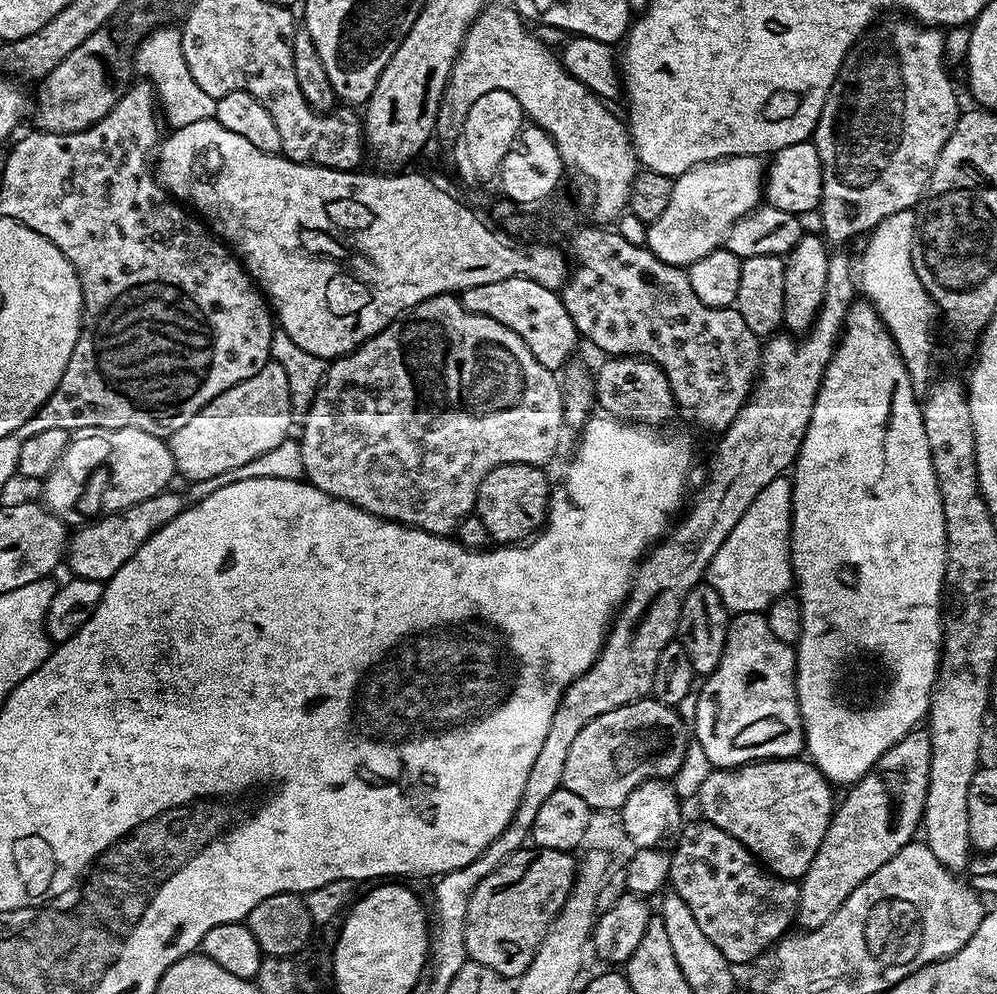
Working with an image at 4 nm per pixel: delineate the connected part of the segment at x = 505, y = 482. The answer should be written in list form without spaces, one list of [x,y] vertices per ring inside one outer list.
[[[507,464],[498,466],[482,478],[482,486],[478,486],[476,495],[475,515],[482,518],[489,537],[500,546],[516,546],[527,542],[543,529],[544,521],[548,518],[548,501],[550,499],[550,483],[543,467],[534,464]]]

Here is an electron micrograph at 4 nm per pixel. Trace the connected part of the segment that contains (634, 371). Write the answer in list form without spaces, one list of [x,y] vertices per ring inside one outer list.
[[[608,356],[596,372],[594,400],[601,413],[634,424],[661,426],[677,413],[670,382],[654,361],[644,356]]]

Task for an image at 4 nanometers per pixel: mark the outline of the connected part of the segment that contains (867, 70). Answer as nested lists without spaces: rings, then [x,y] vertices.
[[[884,18],[873,23],[846,54],[836,75],[834,86],[830,86],[826,106],[822,106],[822,114],[818,118],[814,133],[818,158],[822,162],[822,198],[818,217],[820,216],[821,222],[824,223],[823,235],[833,245],[840,244],[843,240],[852,240],[855,236],[863,237],[871,233],[872,229],[877,228],[883,220],[890,218],[890,214],[898,214],[898,210],[915,209],[920,203],[921,196],[928,191],[928,179],[932,177],[942,146],[946,146],[956,125],[956,118],[962,111],[961,105],[956,105],[956,92],[952,89],[952,80],[948,77],[947,70],[944,69],[944,36],[945,33],[941,29],[918,24],[911,18]]]

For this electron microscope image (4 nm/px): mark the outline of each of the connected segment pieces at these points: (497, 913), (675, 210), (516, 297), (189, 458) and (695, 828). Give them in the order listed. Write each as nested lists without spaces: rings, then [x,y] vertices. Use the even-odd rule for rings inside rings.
[[[525,846],[478,882],[466,910],[469,960],[509,978],[518,978],[528,969],[576,880],[578,860],[572,856],[562,848]]]
[[[731,156],[725,160],[702,162],[672,181],[673,193],[662,214],[647,225],[645,231],[645,245],[654,255],[667,264],[687,266],[698,262],[698,258],[706,258],[716,248],[723,245],[729,230],[747,212],[753,212],[762,200],[762,193],[766,188],[766,164],[758,156]]]
[[[515,276],[502,282],[486,282],[486,286],[470,286],[459,293],[458,299],[466,310],[494,318],[494,322],[502,322],[502,326],[514,330],[514,334],[526,342],[530,354],[534,354],[542,366],[560,370],[576,348],[578,333],[561,293],[546,286],[538,286],[538,282],[530,282],[530,278]]]
[[[269,362],[262,366],[262,370],[258,370],[258,374],[254,374],[254,378],[246,378],[230,386],[230,390],[218,393],[210,403],[202,406],[202,410],[198,410],[198,414],[194,414],[194,418],[190,418],[190,422],[186,422],[186,426],[174,430],[174,434],[167,437],[168,449],[174,458],[177,473],[181,477],[184,475],[185,481],[214,478],[214,474],[226,474],[226,470],[254,462],[258,454],[266,454],[266,450],[274,450],[278,442],[289,439],[292,420],[294,413],[286,373],[278,363]]]
[[[707,822],[683,825],[676,849],[671,849],[670,866],[671,891],[677,892],[683,902],[690,906],[699,929],[710,938],[733,966],[751,965],[757,956],[765,955],[793,927],[798,910],[800,885],[794,880],[784,880],[768,871],[748,849],[744,848],[718,826]]]

